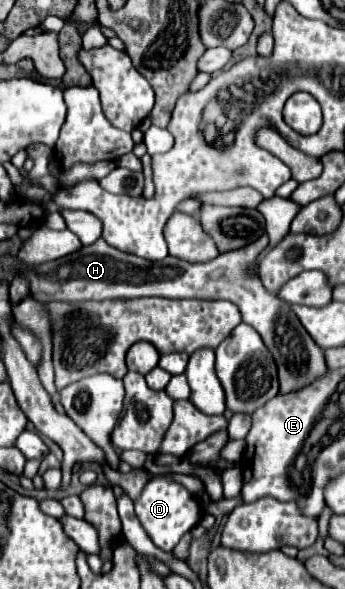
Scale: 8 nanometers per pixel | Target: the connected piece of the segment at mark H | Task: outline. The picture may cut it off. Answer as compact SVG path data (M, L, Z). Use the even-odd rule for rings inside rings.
M98 238L94 244L80 248L78 252L72 252L70 256L46 262L42 266L36 266L34 272L30 272L30 292L38 300L130 300L130 298L142 298L142 296L164 296L164 298L200 298L200 300L230 300L240 308L242 322L250 324L256 332L260 332L264 344L270 348L276 366L278 366L278 378L280 378L280 392L294 392L298 388L304 388L306 384L314 382L318 376L322 376L328 368L324 362L324 350L314 344L310 334L300 328L298 316L292 312L292 306L284 302L282 298L268 292L258 274L254 272L254 262L258 254L268 246L268 240L256 240L254 244L246 244L246 248L238 248L234 252L224 252L218 258L204 262L204 264L190 264L172 256L166 256L160 262L142 260L138 256L120 252L116 248L110 248L102 238Z

